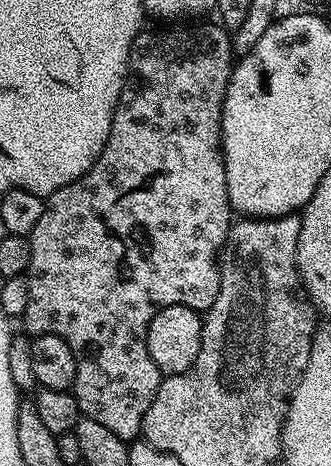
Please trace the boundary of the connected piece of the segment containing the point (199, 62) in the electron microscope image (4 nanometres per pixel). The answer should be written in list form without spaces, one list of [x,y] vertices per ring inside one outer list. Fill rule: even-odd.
[[[194,21],[191,27],[170,25],[167,31],[139,31],[134,39],[130,53],[128,82],[125,91],[118,96],[116,113],[112,117],[112,129],[108,133],[106,148],[100,157],[88,169],[84,177],[80,177],[72,185],[64,185],[64,189],[54,191],[45,200],[46,211],[36,221],[36,229],[28,236],[32,249],[32,261],[28,265],[25,276],[28,281],[28,309],[24,316],[27,336],[55,335],[68,341],[68,349],[76,357],[76,381],[72,393],[78,398],[79,404],[98,403],[96,418],[116,433],[116,437],[125,441],[134,441],[141,436],[142,418],[152,405],[152,397],[156,397],[156,389],[164,378],[158,370],[156,361],[148,353],[146,334],[148,325],[160,309],[168,309],[168,305],[180,305],[192,308],[193,311],[205,313],[216,301],[216,293],[220,293],[219,255],[226,243],[232,226],[232,208],[228,197],[228,181],[226,180],[226,156],[222,153],[222,106],[226,96],[226,86],[230,80],[232,64],[236,56],[232,46],[232,35],[227,28],[214,23]]]

